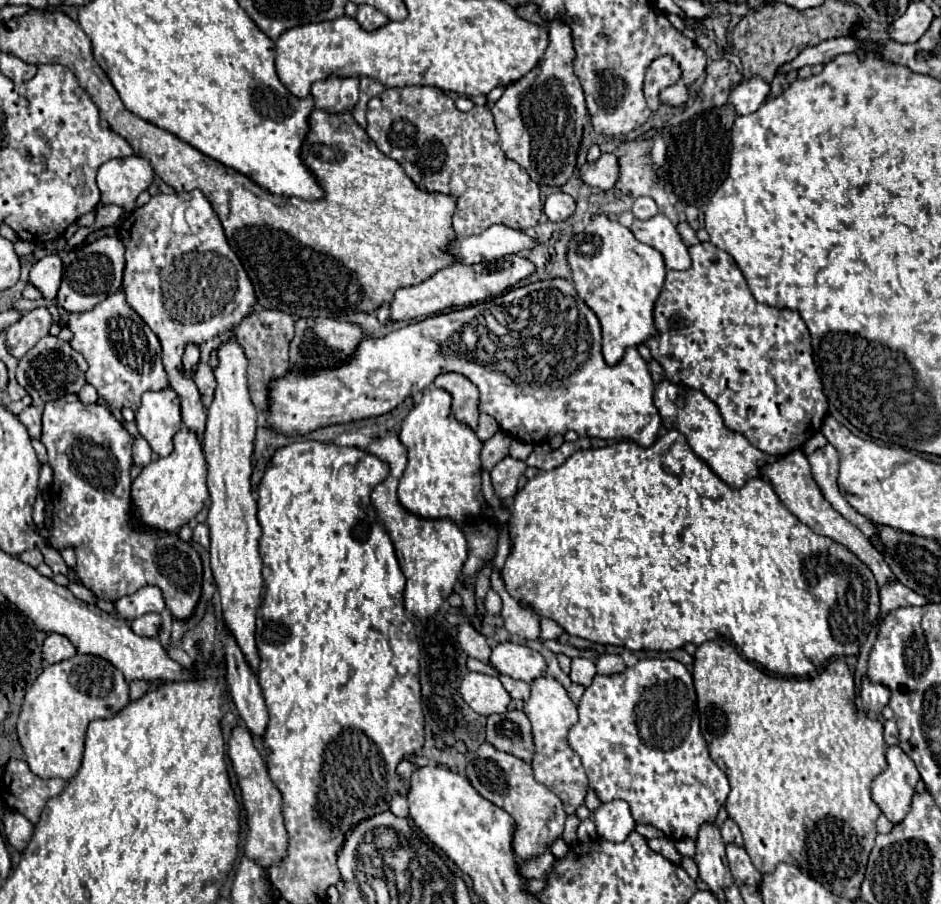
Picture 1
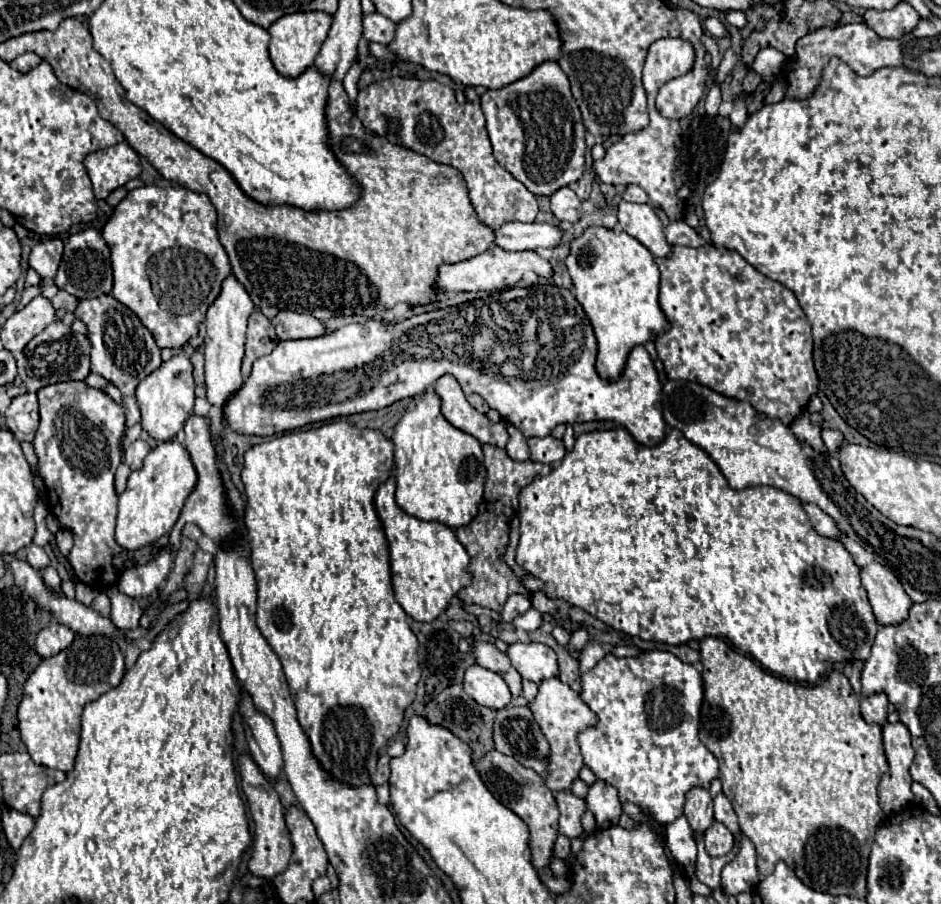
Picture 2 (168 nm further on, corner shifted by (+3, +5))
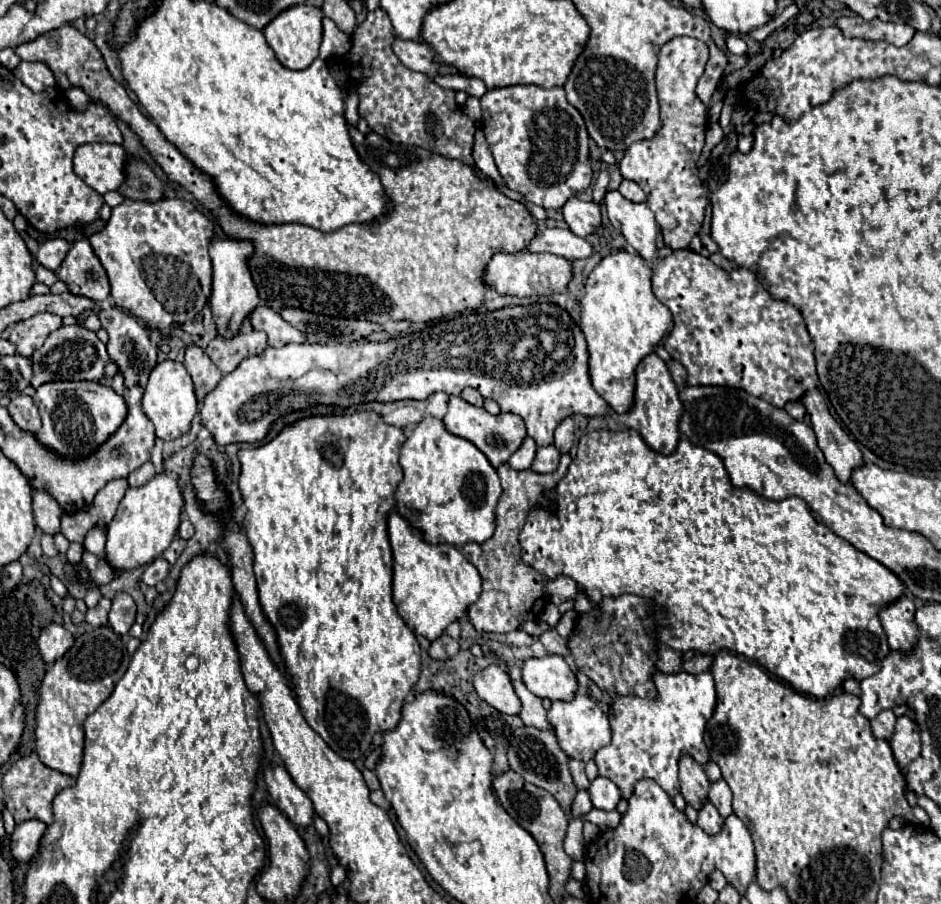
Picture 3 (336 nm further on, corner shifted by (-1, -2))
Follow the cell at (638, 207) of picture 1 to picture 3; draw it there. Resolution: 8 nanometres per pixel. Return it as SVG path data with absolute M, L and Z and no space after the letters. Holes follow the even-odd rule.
M624 179L624 181L622 181L622 185L618 187L618 191L620 191L628 201L634 201L634 203L644 203L644 201L646 201L644 191L642 191L634 181Z

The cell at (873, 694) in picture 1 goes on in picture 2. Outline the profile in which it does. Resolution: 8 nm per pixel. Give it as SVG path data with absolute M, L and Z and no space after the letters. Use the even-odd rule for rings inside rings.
M872 694L868 698L862 698L860 704L862 710L862 718L868 724L886 724L886 716L888 716L888 698L884 694Z

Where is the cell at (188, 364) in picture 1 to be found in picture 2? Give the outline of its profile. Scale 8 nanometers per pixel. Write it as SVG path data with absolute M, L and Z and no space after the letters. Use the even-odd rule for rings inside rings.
M180 352L174 354L168 362L162 362L162 366L146 376L138 388L136 388L138 406L142 412L142 428L156 440L168 440L178 430L182 430L184 422L192 416L194 408L194 380L192 380L192 364L190 360Z

